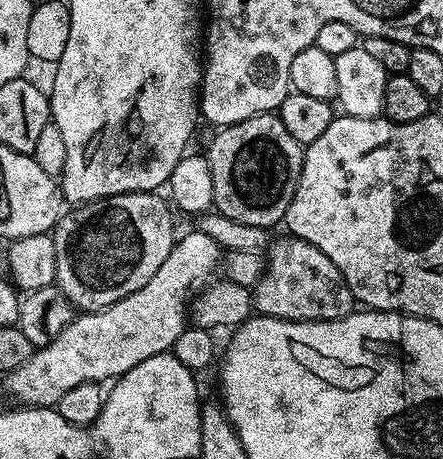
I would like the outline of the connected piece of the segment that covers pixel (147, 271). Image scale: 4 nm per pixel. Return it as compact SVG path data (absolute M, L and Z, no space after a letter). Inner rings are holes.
M152 191L120 193L107 199L97 199L67 210L59 219L52 234L56 245L55 284L68 297L68 301L79 312L99 311L124 297L136 293L154 276L156 269L164 265L164 257L172 253L176 242L174 219L170 216L172 207L161 194Z

